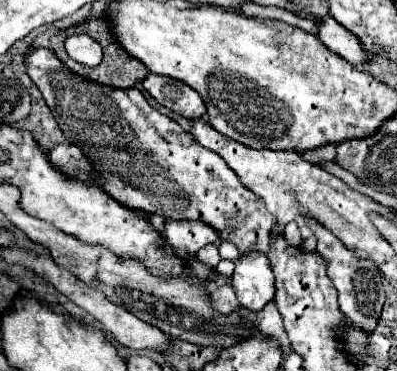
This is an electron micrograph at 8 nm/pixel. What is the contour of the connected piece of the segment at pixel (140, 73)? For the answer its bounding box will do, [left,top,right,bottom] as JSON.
[51,17,149,89]

